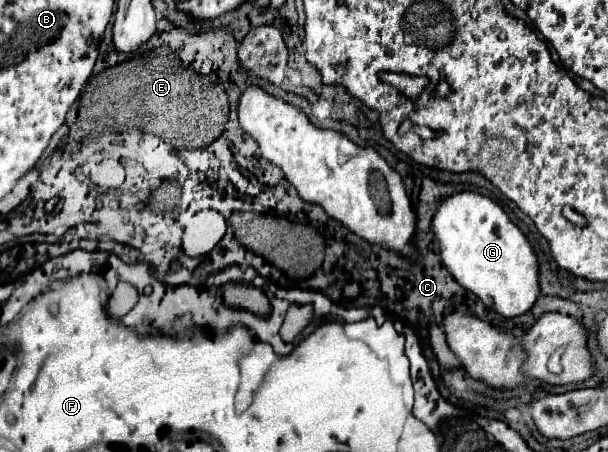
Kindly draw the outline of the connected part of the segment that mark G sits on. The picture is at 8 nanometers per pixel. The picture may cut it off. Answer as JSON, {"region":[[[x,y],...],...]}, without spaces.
{"region":[[[472,191],[442,197],[432,215],[430,231],[438,243],[442,265],[486,307],[502,317],[516,317],[534,305],[540,295],[536,255],[524,233],[492,199]]]}

